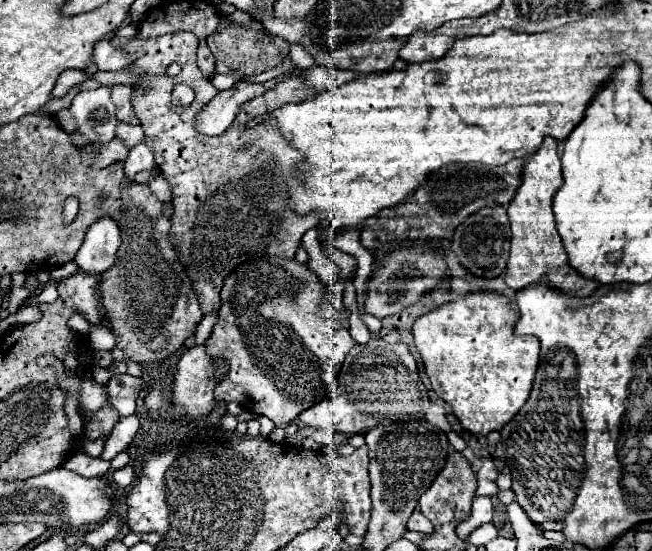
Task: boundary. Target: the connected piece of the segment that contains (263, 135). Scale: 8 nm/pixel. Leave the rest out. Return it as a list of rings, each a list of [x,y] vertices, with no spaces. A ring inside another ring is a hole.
[[[177,31],[177,33],[171,33],[171,35],[153,37],[153,39],[137,39],[137,37],[135,37],[135,39],[125,39],[125,37],[113,37],[111,41],[113,41],[113,45],[117,45],[117,49],[125,49],[125,51],[129,51],[129,55],[131,55],[131,63],[129,63],[127,69],[129,69],[131,73],[135,73],[137,81],[139,81],[141,85],[143,85],[145,81],[151,85],[151,89],[135,89],[135,87],[139,87],[139,83],[135,83],[135,85],[133,85],[131,103],[133,103],[133,111],[135,111],[135,115],[139,117],[141,127],[143,127],[143,131],[145,131],[145,145],[153,151],[153,155],[155,155],[155,163],[157,163],[157,169],[161,171],[161,175],[163,175],[163,177],[167,179],[167,183],[171,185],[171,203],[173,203],[173,209],[175,209],[175,211],[173,211],[173,215],[171,215],[171,237],[169,237],[169,243],[173,245],[173,249],[177,249],[177,257],[179,257],[181,265],[185,267],[189,279],[193,281],[193,291],[197,293],[197,299],[201,301],[201,311],[203,311],[203,315],[217,315],[217,311],[219,311],[219,307],[221,307],[219,293],[221,293],[223,281],[225,281],[225,277],[227,277],[237,265],[241,265],[241,263],[247,261],[249,257],[261,257],[261,255],[275,255],[275,257],[283,257],[283,259],[293,259],[297,247],[301,245],[301,237],[305,235],[305,231],[309,231],[309,229],[313,229],[313,227],[319,225],[319,217],[317,217],[317,213],[309,213],[309,215],[301,217],[301,215],[289,211],[289,207],[287,207],[287,203],[285,203],[285,201],[289,199],[285,179],[287,179],[287,175],[291,175],[293,167],[297,167],[295,163],[301,159],[301,153],[295,151],[293,147],[289,147],[287,141],[285,141],[285,137],[283,137],[273,125],[269,125],[269,123],[259,125],[259,127],[255,127],[255,129],[245,129],[245,123],[251,121],[253,117],[261,117],[261,115],[265,115],[265,113],[269,113],[269,111],[275,111],[277,107],[283,107],[285,103],[299,103],[299,101],[305,101],[305,99],[309,99],[309,97],[315,97],[317,93],[311,91],[311,89],[307,89],[299,77],[289,77],[289,79],[277,83],[277,85],[275,85],[273,89],[269,89],[267,93],[263,93],[260,97],[254,98],[251,102],[248,101],[247,103],[242,104],[239,112],[235,115],[233,125],[231,125],[223,135],[219,135],[219,137],[207,137],[207,135],[201,135],[201,133],[195,131],[195,115],[203,109],[203,105],[207,105],[207,103],[217,95],[217,89],[213,87],[213,83],[211,83],[207,77],[203,77],[203,73],[199,71],[199,67],[197,67],[197,63],[195,63],[195,49],[197,49],[197,45],[199,45],[199,41],[195,39],[195,35],[189,33],[189,31]],[[171,63],[181,65],[181,71],[179,71],[179,75],[175,75],[175,77],[169,77],[169,75],[165,73],[167,67],[169,67]],[[177,83],[185,83],[185,85],[189,85],[189,87],[195,91],[195,101],[193,101],[191,105],[187,105],[187,107],[177,107],[177,105],[171,103],[171,91],[173,91],[173,87],[175,87]]]

